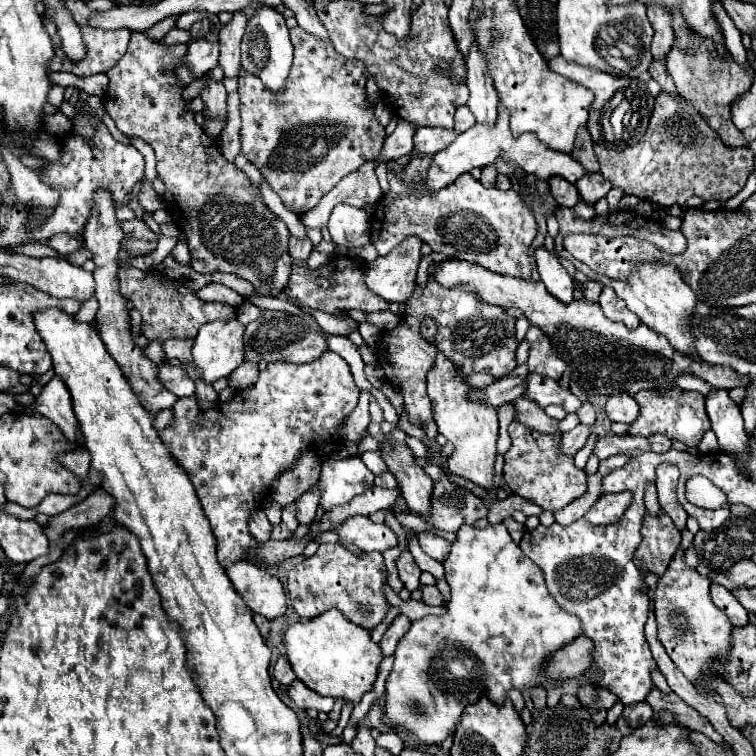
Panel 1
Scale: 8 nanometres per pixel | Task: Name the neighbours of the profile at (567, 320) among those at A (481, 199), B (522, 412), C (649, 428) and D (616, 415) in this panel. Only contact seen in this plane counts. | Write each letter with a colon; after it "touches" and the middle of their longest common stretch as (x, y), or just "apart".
A: touches (490, 270)
B: apart
C: touches (644, 389)
D: touches (622, 392)

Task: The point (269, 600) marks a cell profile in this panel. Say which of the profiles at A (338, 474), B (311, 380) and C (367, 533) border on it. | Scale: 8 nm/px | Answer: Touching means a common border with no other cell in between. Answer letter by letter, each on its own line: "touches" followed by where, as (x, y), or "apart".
A: apart
B: touches (235, 562)
C: apart

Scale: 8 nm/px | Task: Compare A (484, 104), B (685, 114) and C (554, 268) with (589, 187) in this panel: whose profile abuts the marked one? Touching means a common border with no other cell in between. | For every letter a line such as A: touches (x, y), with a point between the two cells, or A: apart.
A: apart
B: touches (605, 179)
C: apart

